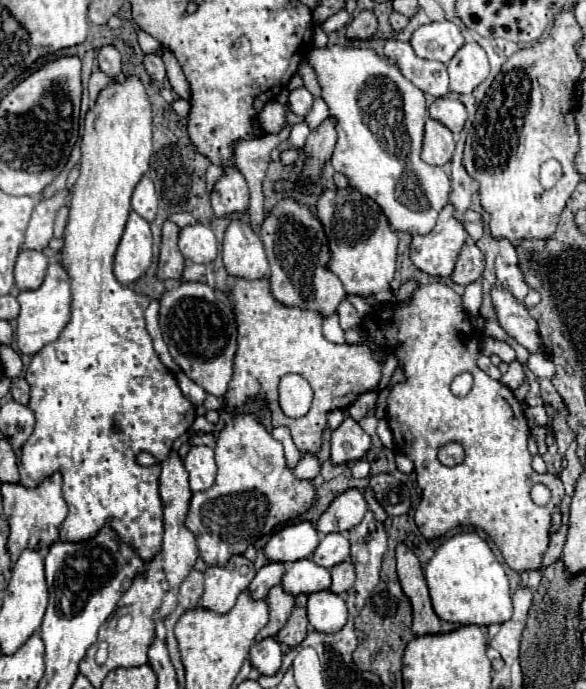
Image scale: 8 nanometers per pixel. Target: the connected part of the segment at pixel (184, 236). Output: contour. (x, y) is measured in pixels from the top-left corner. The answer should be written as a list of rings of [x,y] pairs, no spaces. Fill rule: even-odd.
[[[204,224],[182,228],[178,238],[178,248],[182,256],[194,264],[210,264],[218,254],[214,232]]]

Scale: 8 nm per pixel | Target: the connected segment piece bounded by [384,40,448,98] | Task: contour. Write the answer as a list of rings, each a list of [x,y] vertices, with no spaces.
[[[388,40],[384,54],[396,60],[400,72],[424,94],[430,94],[434,98],[448,94],[448,72],[442,62],[418,58],[408,42],[398,40]]]

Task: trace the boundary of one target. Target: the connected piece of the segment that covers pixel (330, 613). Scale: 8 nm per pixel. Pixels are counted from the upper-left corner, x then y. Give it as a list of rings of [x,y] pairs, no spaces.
[[[330,590],[308,596],[308,620],[316,632],[338,632],[348,620],[348,610],[342,596]]]

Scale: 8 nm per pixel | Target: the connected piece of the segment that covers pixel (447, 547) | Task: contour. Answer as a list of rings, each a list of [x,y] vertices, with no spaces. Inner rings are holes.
[[[474,530],[454,534],[446,542],[442,542],[436,548],[434,556],[430,558],[430,562],[426,564],[424,576],[426,576],[428,588],[430,588],[430,598],[432,598],[434,612],[438,614],[440,620],[454,622],[454,624],[478,624],[478,626],[484,626],[484,624],[502,624],[502,622],[510,620],[510,616],[512,616],[510,588],[508,588],[506,572],[504,572],[502,564],[496,560],[496,556],[492,554],[488,542]]]

